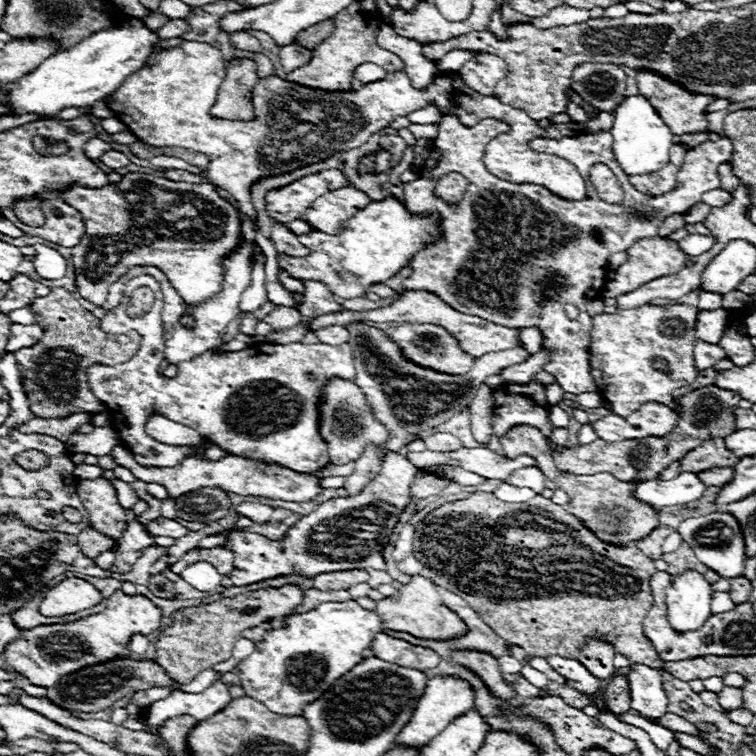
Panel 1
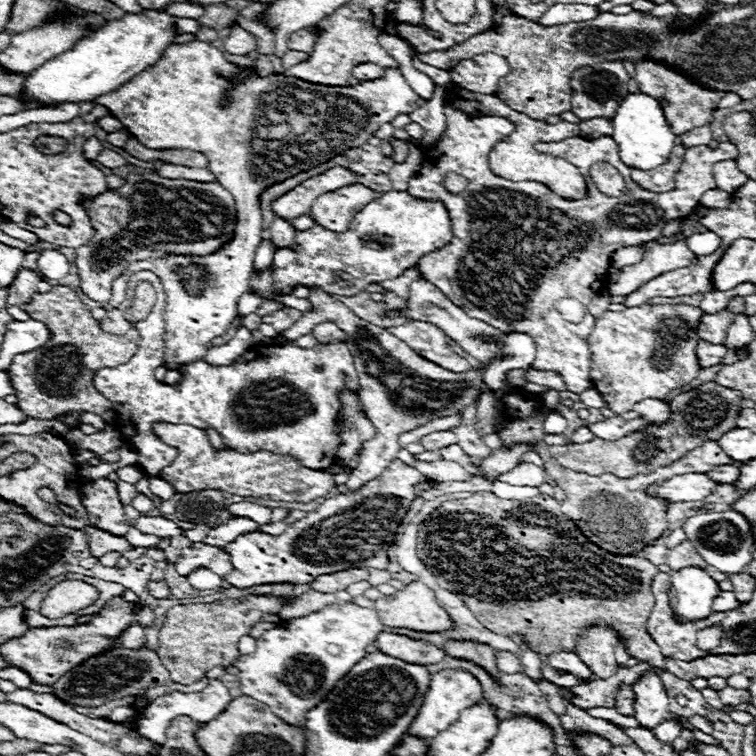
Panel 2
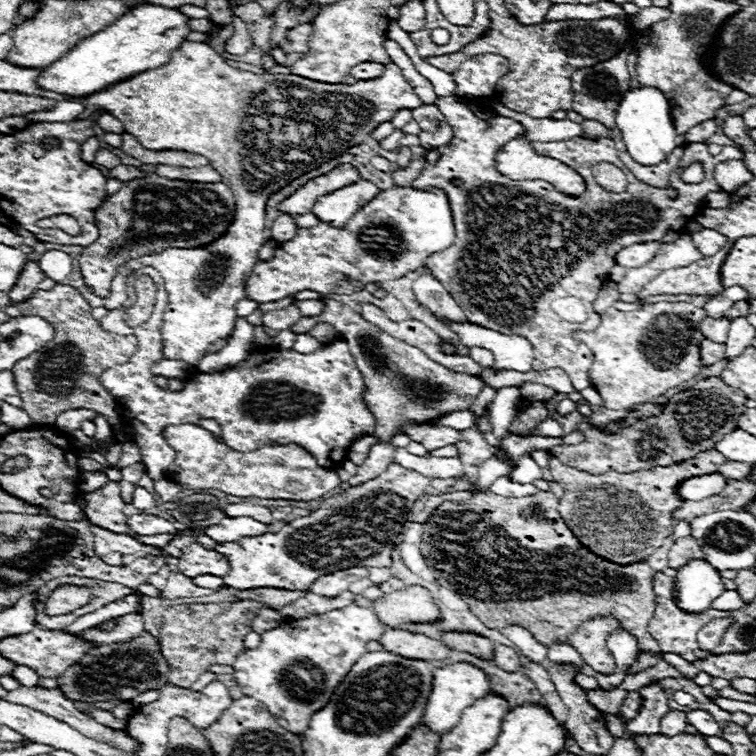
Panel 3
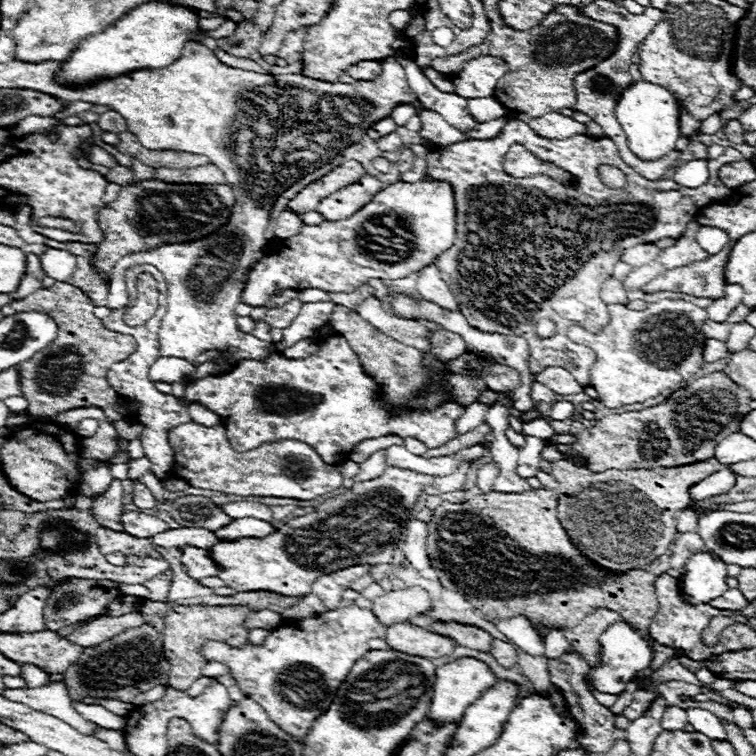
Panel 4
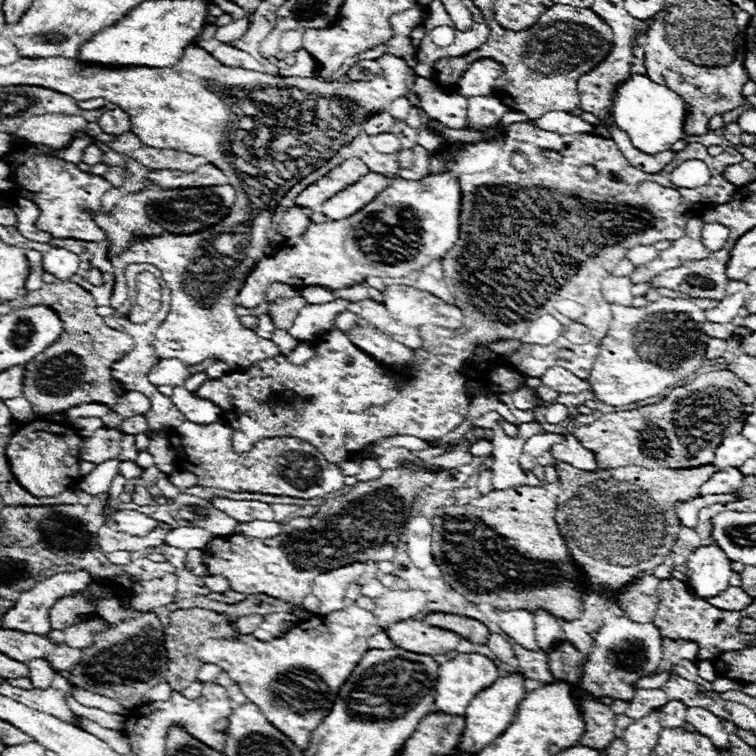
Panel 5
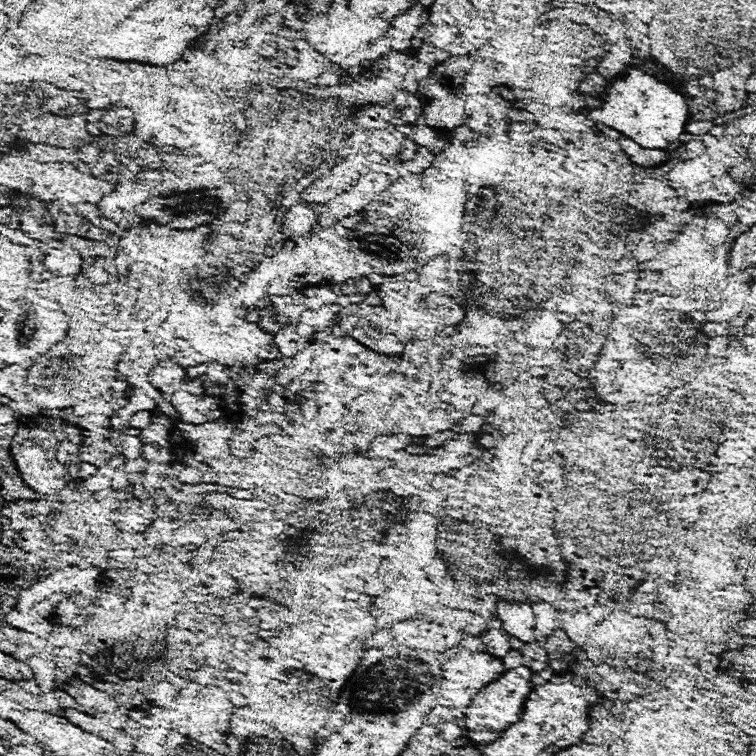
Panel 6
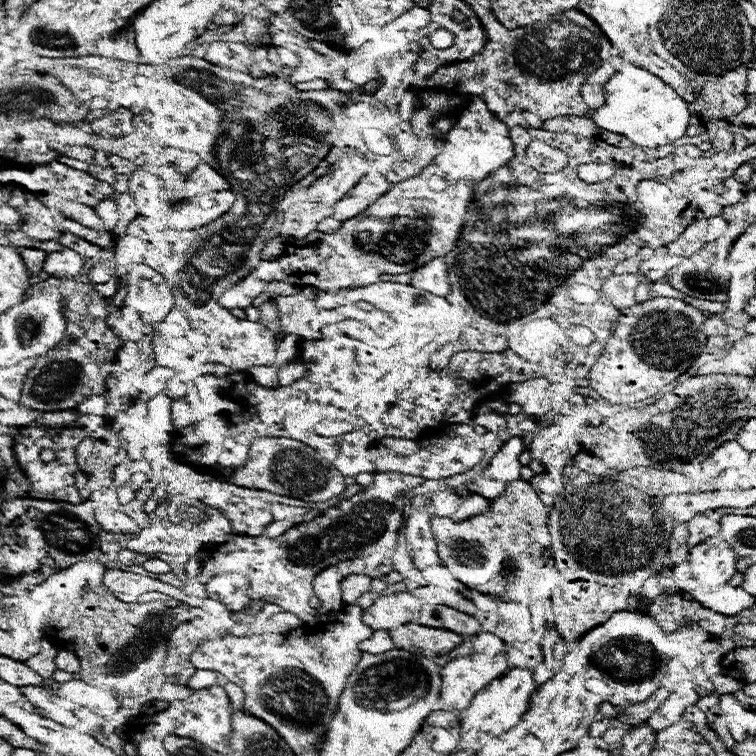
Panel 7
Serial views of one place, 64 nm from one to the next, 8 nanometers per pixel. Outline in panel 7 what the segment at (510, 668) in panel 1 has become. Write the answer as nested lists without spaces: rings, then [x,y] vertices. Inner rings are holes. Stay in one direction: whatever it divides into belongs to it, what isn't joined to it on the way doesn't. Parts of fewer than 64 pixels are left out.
[[[480,632],[472,638],[472,646],[476,652],[484,652],[484,654],[490,654],[490,656],[496,656],[498,652],[504,652],[506,650],[506,644],[504,640],[500,640],[498,636],[490,634],[490,632]]]

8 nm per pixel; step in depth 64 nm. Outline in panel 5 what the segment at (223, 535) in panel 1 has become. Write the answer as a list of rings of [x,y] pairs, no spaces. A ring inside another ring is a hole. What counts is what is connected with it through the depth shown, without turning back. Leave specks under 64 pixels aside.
[[[258,520],[258,522],[250,522],[250,524],[238,524],[238,528],[234,532],[244,534],[244,536],[256,536],[256,538],[272,538],[282,532],[282,524]]]

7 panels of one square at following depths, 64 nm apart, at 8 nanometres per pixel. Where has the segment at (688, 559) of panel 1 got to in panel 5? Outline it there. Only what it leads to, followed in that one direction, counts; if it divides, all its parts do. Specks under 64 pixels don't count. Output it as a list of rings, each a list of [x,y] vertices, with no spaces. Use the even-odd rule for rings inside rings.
[[[682,528],[682,530],[680,530],[680,536],[678,536],[678,540],[676,540],[674,554],[672,554],[674,562],[676,562],[676,564],[678,564],[678,562],[684,562],[686,556],[688,556],[694,548],[698,548],[700,544],[702,544],[702,540],[698,538],[698,534],[696,534],[694,530]]]

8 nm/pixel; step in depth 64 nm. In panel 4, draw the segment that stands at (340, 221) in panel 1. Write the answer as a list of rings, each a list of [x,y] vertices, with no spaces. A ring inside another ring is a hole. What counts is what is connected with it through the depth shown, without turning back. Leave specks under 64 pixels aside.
[[[366,174],[362,180],[358,180],[358,184],[350,184],[350,188],[342,188],[342,192],[334,192],[334,196],[322,200],[316,210],[330,222],[348,218],[364,204],[368,204],[372,196],[383,190],[383,187],[378,178]]]

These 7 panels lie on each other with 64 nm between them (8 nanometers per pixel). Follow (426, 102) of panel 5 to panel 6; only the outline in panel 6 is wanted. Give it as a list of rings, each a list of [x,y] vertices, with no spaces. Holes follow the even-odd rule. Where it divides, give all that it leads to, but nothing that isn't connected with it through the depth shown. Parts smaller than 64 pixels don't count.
[[[452,98],[432,99],[428,103],[422,103],[422,107],[425,123],[432,128],[446,127],[454,130],[464,118],[464,106]]]

